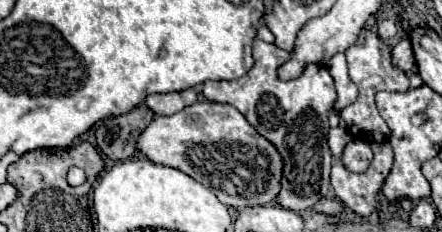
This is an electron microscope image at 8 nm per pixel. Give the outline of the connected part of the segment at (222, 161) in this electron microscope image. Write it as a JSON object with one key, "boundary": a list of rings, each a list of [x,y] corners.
{"boundary":[[[203,101],[185,107],[171,117],[155,117],[139,135],[137,149],[153,163],[175,167],[197,179],[223,205],[233,205],[237,209],[267,205],[277,201],[281,191],[283,163],[277,147],[259,135],[231,105]]]}

